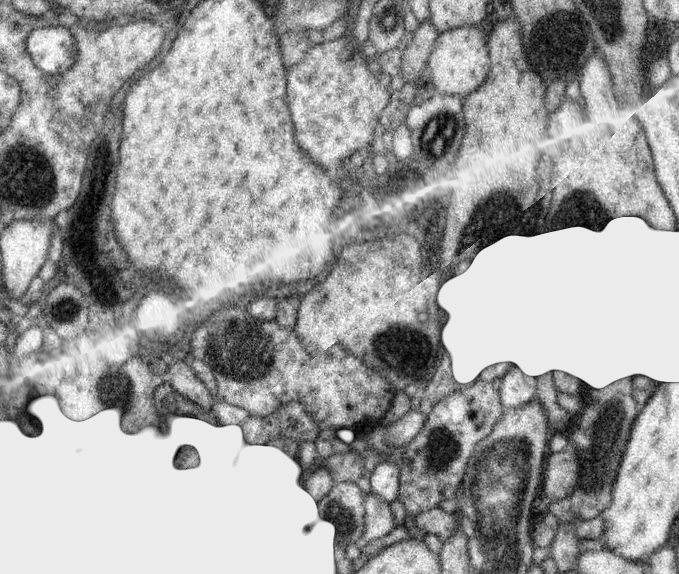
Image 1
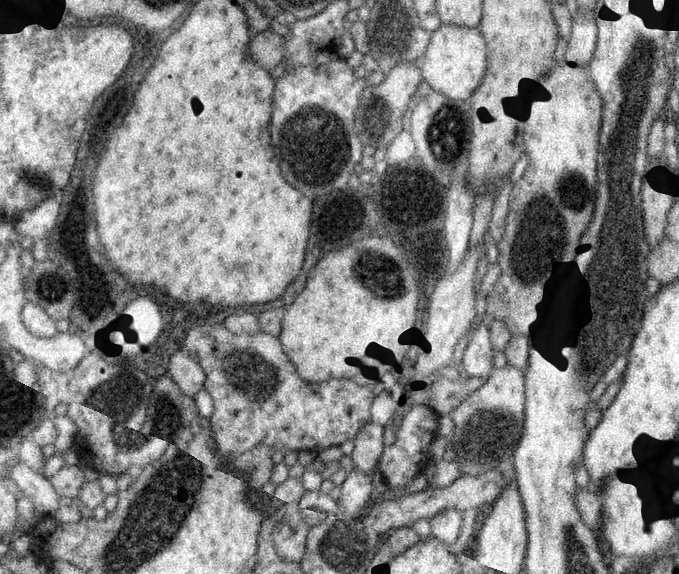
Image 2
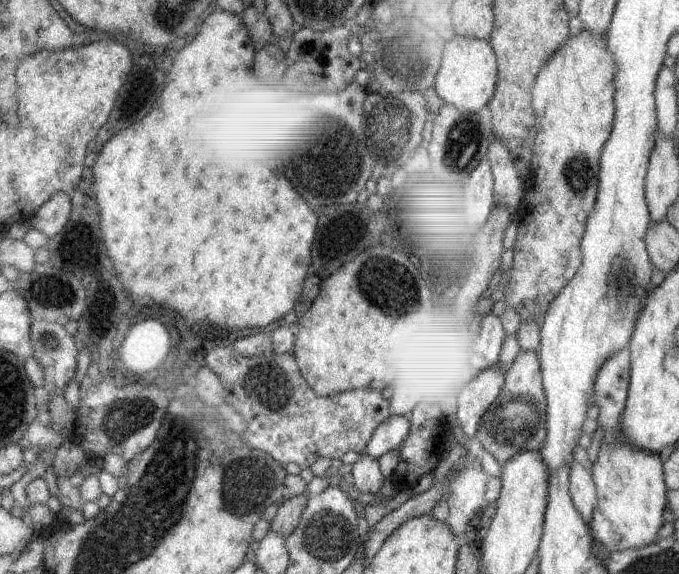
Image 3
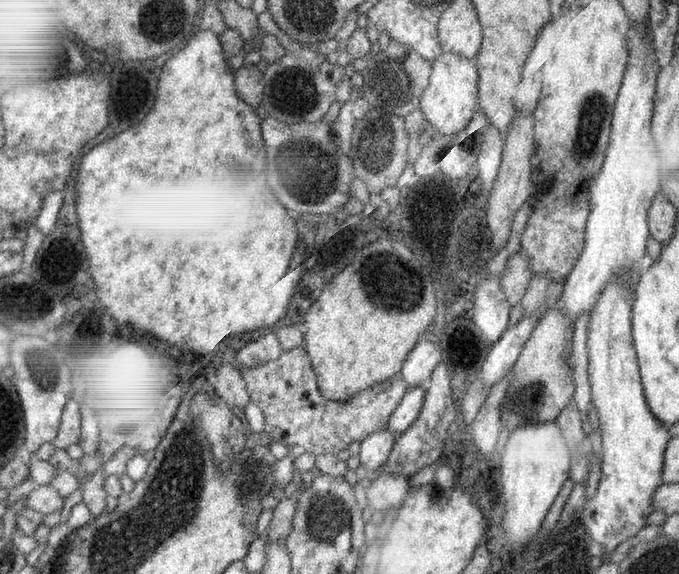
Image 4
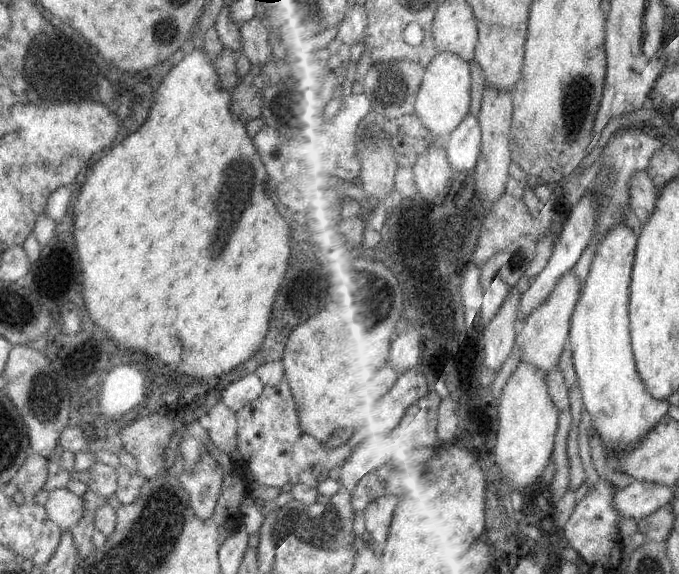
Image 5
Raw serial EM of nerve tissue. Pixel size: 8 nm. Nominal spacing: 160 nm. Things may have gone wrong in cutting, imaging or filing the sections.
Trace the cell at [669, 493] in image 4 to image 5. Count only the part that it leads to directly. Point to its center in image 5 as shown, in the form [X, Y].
[640, 499]

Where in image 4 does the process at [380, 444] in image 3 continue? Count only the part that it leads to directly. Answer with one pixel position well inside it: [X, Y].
[405, 414]

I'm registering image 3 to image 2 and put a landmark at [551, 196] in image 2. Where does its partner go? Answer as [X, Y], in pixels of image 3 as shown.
[565, 202]

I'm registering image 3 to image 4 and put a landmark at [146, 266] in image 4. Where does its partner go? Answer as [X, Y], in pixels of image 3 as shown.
[156, 256]

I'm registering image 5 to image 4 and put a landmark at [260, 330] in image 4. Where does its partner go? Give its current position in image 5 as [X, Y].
[245, 358]

